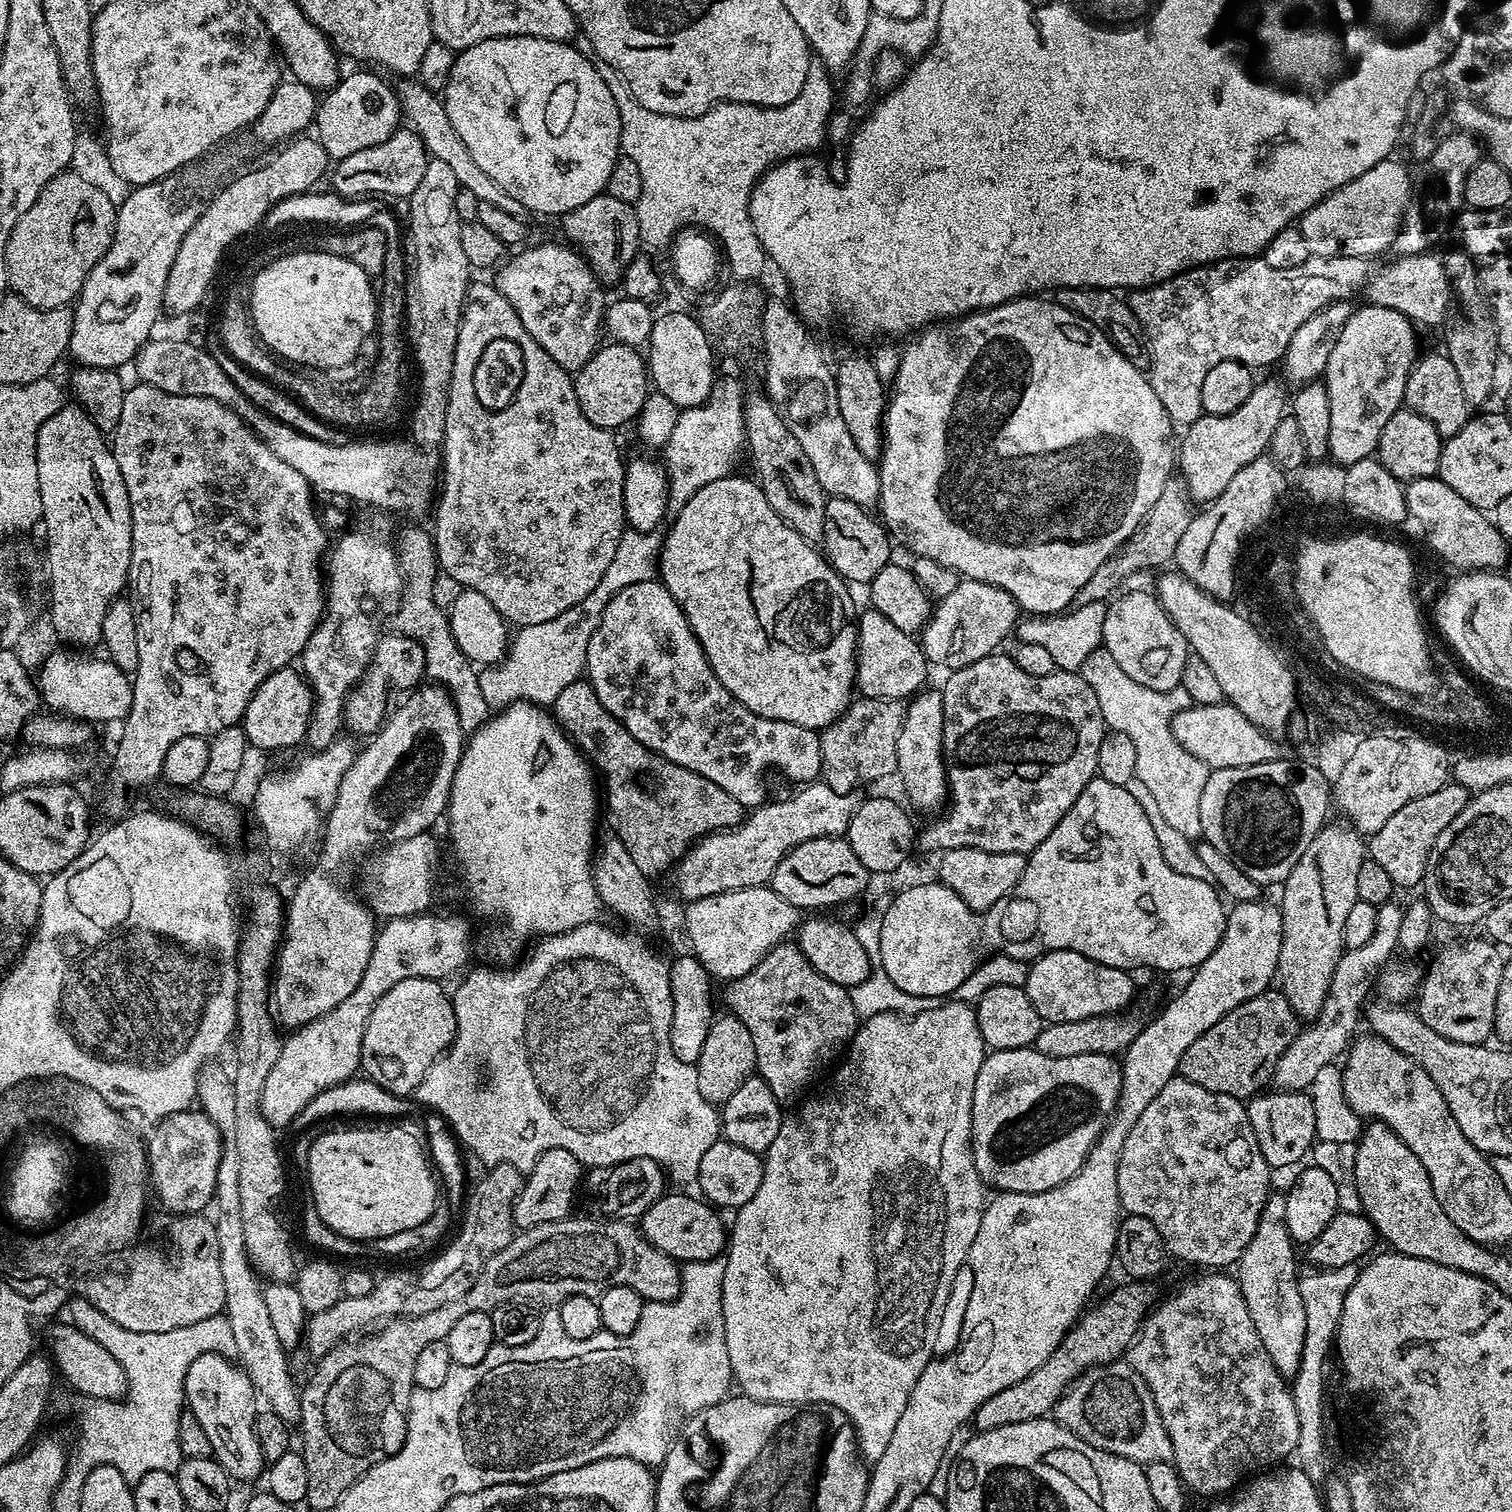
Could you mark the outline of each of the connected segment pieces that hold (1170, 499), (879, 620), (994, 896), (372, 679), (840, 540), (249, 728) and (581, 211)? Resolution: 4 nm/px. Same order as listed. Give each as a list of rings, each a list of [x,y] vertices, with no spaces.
[[[1170,482],[1134,534],[1122,546],[1114,550],[1114,553],[1110,554],[1110,557],[1106,558],[1105,562],[1102,562],[1095,570],[1094,578],[1090,578],[1090,582],[1086,582],[1082,590],[1078,590],[1075,603],[1082,605],[1099,600],[1107,601],[1117,591],[1115,588],[1132,574],[1140,570],[1162,566],[1167,561],[1169,563],[1175,557],[1178,542],[1185,534],[1186,527],[1192,521],[1192,509],[1190,510],[1189,507],[1191,505],[1184,490],[1177,483]]]
[[[865,607],[856,621],[855,691],[869,700],[907,701],[925,687],[930,665],[916,636],[898,630],[890,618],[878,614],[874,607]]]
[[[945,848],[939,853],[938,859],[940,865],[935,865],[934,872],[939,883],[954,890],[954,894],[958,894],[968,908],[981,914],[994,906],[994,902],[1013,892],[1028,865],[1025,853],[998,854],[977,848]]]
[[[381,635],[377,639],[376,648],[372,651],[372,661],[369,662],[368,669],[364,671],[363,678],[352,687],[344,703],[342,724],[347,731],[349,728],[353,732],[353,734],[351,733],[353,737],[371,738],[383,728],[385,720],[390,715],[388,684],[396,684],[396,688],[401,694],[407,694],[425,679],[424,651],[420,643],[410,639],[409,636],[391,635]]]
[[[833,496],[826,502],[822,552],[833,570],[852,586],[871,584],[874,574],[878,574],[878,570],[882,570],[893,559],[894,544],[888,530],[875,515],[872,517],[872,514],[869,509],[846,498]]]
[[[289,666],[270,674],[260,683],[244,711],[242,727],[249,745],[264,752],[276,752],[279,748],[294,747],[299,740],[301,743],[308,735],[313,699],[308,681],[295,667]]]
[[[607,194],[590,198],[590,202],[582,202],[578,210],[570,210],[563,216],[562,224],[565,234],[577,240],[572,242],[578,245],[580,255],[587,260],[596,277],[608,286],[623,277],[624,267],[641,247],[635,207],[626,202],[618,202],[618,198]]]

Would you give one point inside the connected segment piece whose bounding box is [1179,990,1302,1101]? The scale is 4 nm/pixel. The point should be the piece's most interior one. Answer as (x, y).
(1238, 1055)

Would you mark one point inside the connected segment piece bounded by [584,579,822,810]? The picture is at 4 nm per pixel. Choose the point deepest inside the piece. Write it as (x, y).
(645, 663)

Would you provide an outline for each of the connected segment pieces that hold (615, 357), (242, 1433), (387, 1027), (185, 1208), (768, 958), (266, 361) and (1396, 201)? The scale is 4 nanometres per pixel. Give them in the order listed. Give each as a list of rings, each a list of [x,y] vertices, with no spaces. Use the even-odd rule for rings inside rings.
[[[615,342],[597,348],[586,366],[574,373],[574,383],[582,414],[594,426],[609,430],[633,423],[650,395],[650,373],[641,349]]]
[[[217,1352],[194,1358],[186,1370],[184,1398],[187,1411],[192,1412],[198,1422],[202,1422],[202,1430],[206,1430],[210,1438],[212,1456],[227,1470],[233,1481],[252,1480],[259,1472],[261,1475],[265,1471],[262,1446],[258,1446],[258,1434],[254,1434],[258,1393],[239,1363]]]
[[[406,978],[406,982],[398,982],[378,998],[374,1010],[370,1014],[370,1022],[366,1022],[366,1034],[362,1034],[362,1054],[360,1066],[363,1075],[380,1087],[396,1096],[411,1097],[417,1086],[426,1078],[426,1070],[447,1052],[452,1045],[456,1033],[456,1019],[452,997],[446,991],[445,985],[439,980],[430,978]]]
[[[198,1108],[178,1111],[163,1117],[153,1132],[146,1151],[149,1181],[153,1190],[173,1215],[193,1215],[205,1211],[215,1197],[218,1162],[223,1152],[223,1139],[213,1122]]]
[[[792,942],[777,944],[765,954],[762,962],[758,962],[758,966],[754,966],[754,970],[750,970],[750,974],[731,981],[727,988],[731,1015],[737,1016],[746,1030],[750,1030],[750,1038],[754,1038],[756,1072],[781,1102],[787,1101],[787,1096],[798,1095],[839,1052],[841,1055],[851,1044],[858,1027],[849,989],[830,982],[830,978],[822,978]]]
[[[381,210],[370,221],[371,227],[382,230],[386,234],[386,266],[378,277],[378,303],[376,305],[376,326],[384,335],[383,356],[376,370],[375,380],[367,388],[364,395],[346,400],[337,396],[316,396],[316,388],[312,384],[304,384],[304,374],[292,373],[293,369],[287,363],[281,362],[269,349],[260,343],[256,335],[256,327],[252,325],[252,309],[248,296],[232,296],[232,300],[223,297],[220,312],[219,343],[244,368],[261,376],[270,384],[285,391],[294,399],[300,401],[309,412],[327,420],[329,424],[345,430],[364,428],[367,424],[376,424],[396,404],[400,396],[400,383],[404,380],[404,356],[406,360],[406,321],[404,319],[404,286],[406,283],[406,257],[404,254],[404,240],[402,239],[402,224],[395,220],[387,210]]]
[[[1389,158],[1378,162],[1378,166],[1370,166],[1370,170],[1366,170],[1366,174],[1361,174],[1359,178],[1354,178],[1354,182],[1346,182],[1346,186],[1342,186],[1338,190],[1334,190],[1329,196],[1323,196],[1314,206],[1310,206],[1310,210],[1306,210],[1306,214],[1301,216],[1298,226],[1302,230],[1302,238],[1306,238],[1306,246],[1310,246],[1313,256],[1363,256],[1365,258],[1379,257],[1379,252],[1384,252],[1393,247],[1395,236],[1400,232],[1400,224],[1403,222],[1403,214],[1407,209],[1409,197],[1413,192],[1414,180],[1408,177],[1408,172],[1402,165],[1396,161],[1396,158]]]

